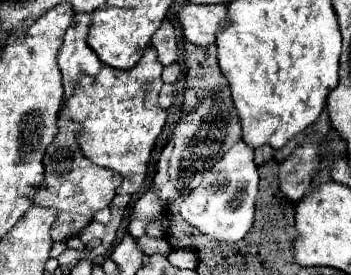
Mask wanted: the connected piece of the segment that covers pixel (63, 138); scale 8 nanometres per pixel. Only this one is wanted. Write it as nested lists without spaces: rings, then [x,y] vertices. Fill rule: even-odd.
[[[60,118],[58,128],[60,128],[60,132],[58,132],[56,140],[48,146],[46,156],[44,156],[46,178],[34,198],[34,204],[58,210],[58,220],[52,226],[52,240],[66,242],[72,236],[76,236],[86,224],[90,224],[98,210],[110,206],[122,178],[114,170],[102,168],[84,156],[80,144],[78,144],[80,126],[76,122]]]

